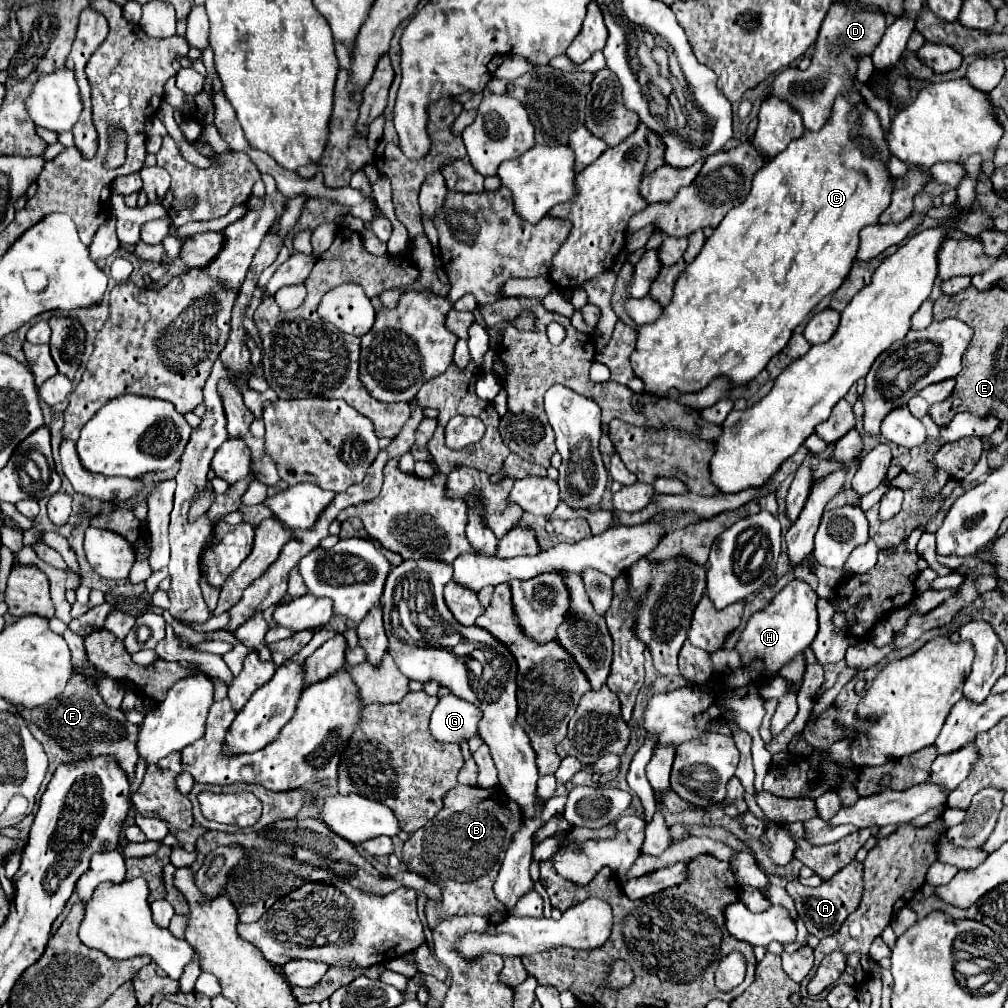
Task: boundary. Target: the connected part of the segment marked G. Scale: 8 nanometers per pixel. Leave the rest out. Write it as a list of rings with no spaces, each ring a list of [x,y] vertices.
[[[452,694],[442,696],[432,712],[430,734],[438,742],[462,744],[478,736],[478,724],[482,720],[482,710],[466,700]]]

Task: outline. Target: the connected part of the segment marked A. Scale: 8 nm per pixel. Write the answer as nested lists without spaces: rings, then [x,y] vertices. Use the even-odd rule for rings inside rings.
[[[852,860],[848,866],[844,866],[840,872],[836,872],[836,876],[832,876],[830,880],[824,880],[818,888],[804,886],[798,880],[790,880],[786,884],[786,890],[794,898],[796,910],[804,918],[808,932],[818,936],[818,938],[830,936],[832,932],[836,932],[840,928],[840,924],[846,920],[846,916],[856,910],[856,906],[860,902],[860,896],[862,896],[862,864],[858,860]]]

